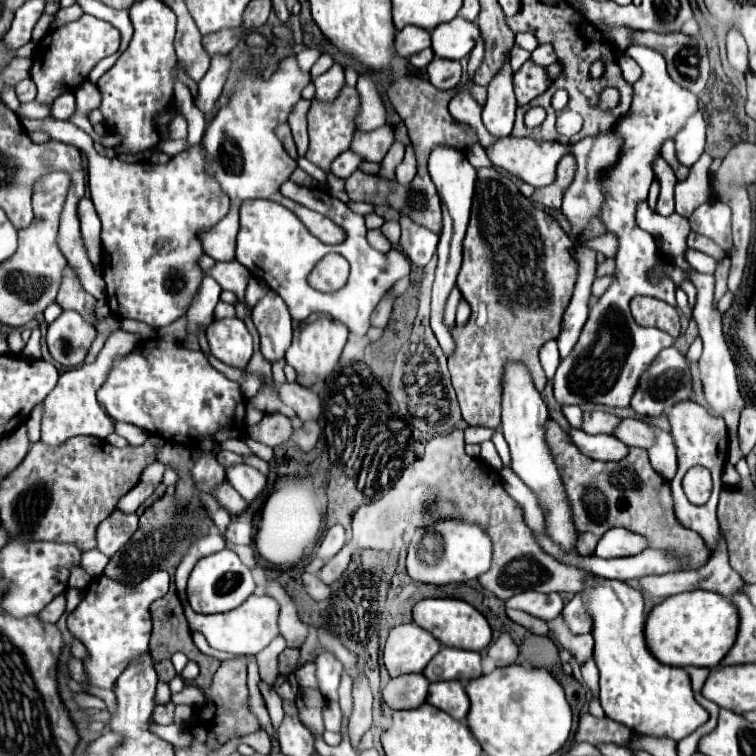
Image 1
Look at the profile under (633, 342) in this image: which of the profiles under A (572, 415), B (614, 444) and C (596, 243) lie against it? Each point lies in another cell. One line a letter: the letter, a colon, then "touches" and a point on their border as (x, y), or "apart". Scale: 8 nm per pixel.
A: touches (571, 404)
B: apart
C: touches (616, 241)

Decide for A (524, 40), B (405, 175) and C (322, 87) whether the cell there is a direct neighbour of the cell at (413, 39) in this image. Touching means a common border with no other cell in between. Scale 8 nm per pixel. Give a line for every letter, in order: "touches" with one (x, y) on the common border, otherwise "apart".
A: apart
B: apart
C: apart

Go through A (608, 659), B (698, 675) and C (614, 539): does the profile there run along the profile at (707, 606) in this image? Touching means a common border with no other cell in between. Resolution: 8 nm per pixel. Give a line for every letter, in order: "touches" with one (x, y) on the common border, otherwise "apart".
A: touches (651, 651)
B: touches (697, 667)
C: apart

